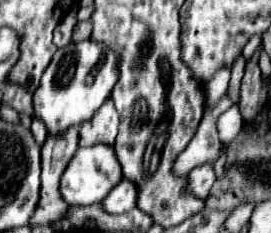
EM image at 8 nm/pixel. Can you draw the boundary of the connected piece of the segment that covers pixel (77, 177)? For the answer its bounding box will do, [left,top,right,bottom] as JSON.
[60,144,122,204]

